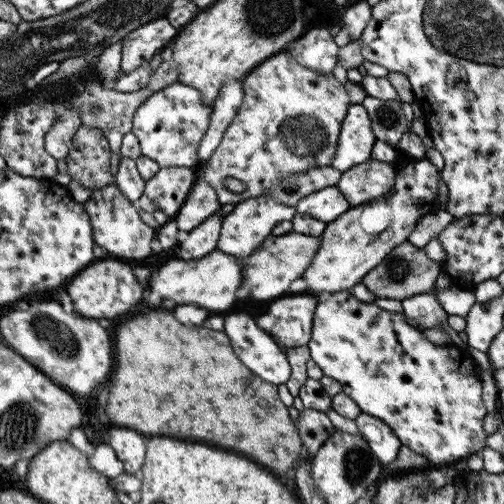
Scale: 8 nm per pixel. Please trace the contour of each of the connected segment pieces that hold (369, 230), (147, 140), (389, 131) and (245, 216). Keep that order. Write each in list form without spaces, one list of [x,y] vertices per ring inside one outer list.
[[[413,158],[412,162],[406,162],[406,164],[396,163],[396,167],[398,167],[396,182],[391,191],[386,192],[383,197],[365,202],[355,209],[344,212],[336,220],[326,224],[320,236],[320,249],[316,252],[312,264],[301,276],[307,282],[305,294],[324,297],[333,292],[348,291],[358,283],[362,283],[364,276],[376,268],[396,246],[407,242],[412,230],[424,215],[439,210],[438,167],[426,158]]]
[[[178,82],[170,84],[162,91],[154,92],[152,96],[144,100],[136,110],[132,132],[134,132],[134,136],[140,143],[142,156],[155,160],[161,168],[182,166],[197,169],[200,164],[198,146],[202,143],[202,139],[208,131],[210,114],[212,114],[212,108],[202,102],[201,92],[196,88],[189,87],[188,84]]]
[[[366,95],[362,106],[369,114],[377,141],[397,148],[402,136],[410,130],[401,102],[398,99],[384,100]]]
[[[269,196],[254,197],[235,203],[235,209],[223,218],[217,249],[243,261],[244,258],[251,256],[268,236],[272,235],[272,229],[279,222],[283,220],[291,222],[296,213],[298,212],[295,207],[282,204]]]

